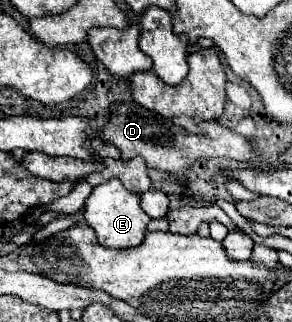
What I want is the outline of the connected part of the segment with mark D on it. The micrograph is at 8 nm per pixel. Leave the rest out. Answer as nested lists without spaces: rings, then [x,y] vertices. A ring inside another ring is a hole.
[[[112,103],[110,105],[110,117],[108,121],[96,131],[96,135],[118,147],[120,149],[120,159],[132,159],[140,155],[148,167],[176,173],[176,171],[186,171],[196,159],[206,159],[206,157],[230,157],[236,161],[248,161],[254,157],[250,141],[214,121],[204,123],[204,133],[192,135],[186,129],[174,125],[170,119],[160,117],[154,111],[148,111],[136,103]]]

